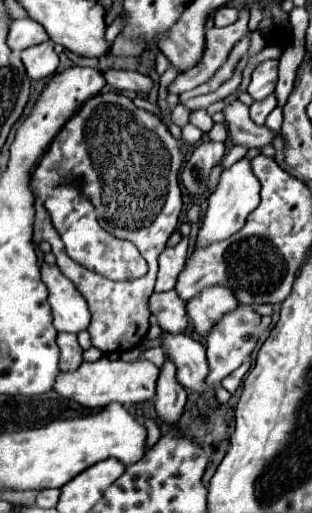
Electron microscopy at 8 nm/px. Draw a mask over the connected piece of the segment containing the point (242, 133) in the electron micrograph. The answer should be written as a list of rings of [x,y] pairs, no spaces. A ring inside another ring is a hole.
[[[232,101],[222,109],[224,117],[226,117],[226,127],[228,127],[228,135],[232,145],[240,145],[246,149],[252,147],[262,147],[262,145],[272,145],[272,139],[276,133],[272,133],[266,127],[254,125],[254,121],[250,121],[248,117],[248,107],[242,101]]]

